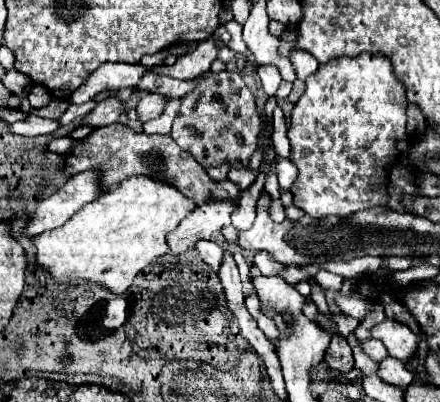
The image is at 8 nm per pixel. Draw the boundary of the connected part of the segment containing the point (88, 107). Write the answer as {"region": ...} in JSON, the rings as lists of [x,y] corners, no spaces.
{"region":[[[91,100],[91,102],[85,102],[85,104],[81,104],[81,106],[77,106],[77,104],[71,104],[69,106],[69,110],[63,114],[63,118],[59,120],[59,124],[63,126],[63,124],[67,124],[67,120],[73,120],[73,118],[83,118],[83,116],[87,116],[91,110],[93,110],[93,106],[95,106],[95,102]]]}

